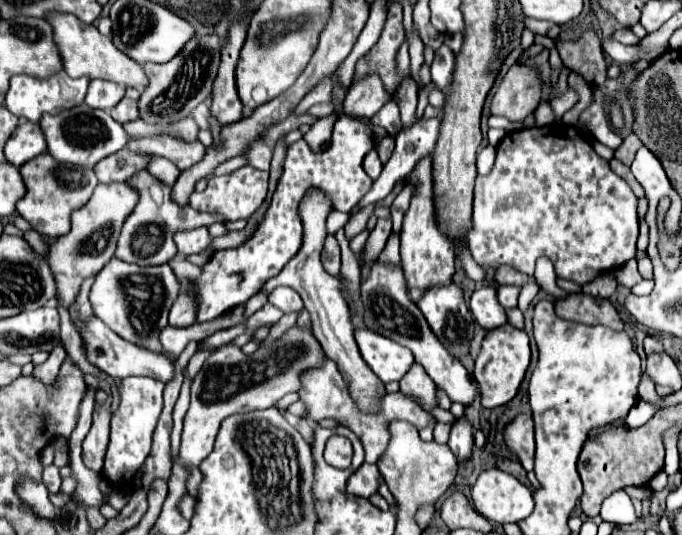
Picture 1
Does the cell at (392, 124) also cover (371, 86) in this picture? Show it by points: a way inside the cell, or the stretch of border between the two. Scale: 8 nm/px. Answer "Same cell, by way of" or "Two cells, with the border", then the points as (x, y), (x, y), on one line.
Two cells, with the border (370, 120), (392, 98)

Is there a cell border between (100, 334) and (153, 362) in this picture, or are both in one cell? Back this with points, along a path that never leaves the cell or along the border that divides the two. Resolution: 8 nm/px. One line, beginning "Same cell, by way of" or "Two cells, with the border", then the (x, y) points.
Same cell, by way of (110, 335)

